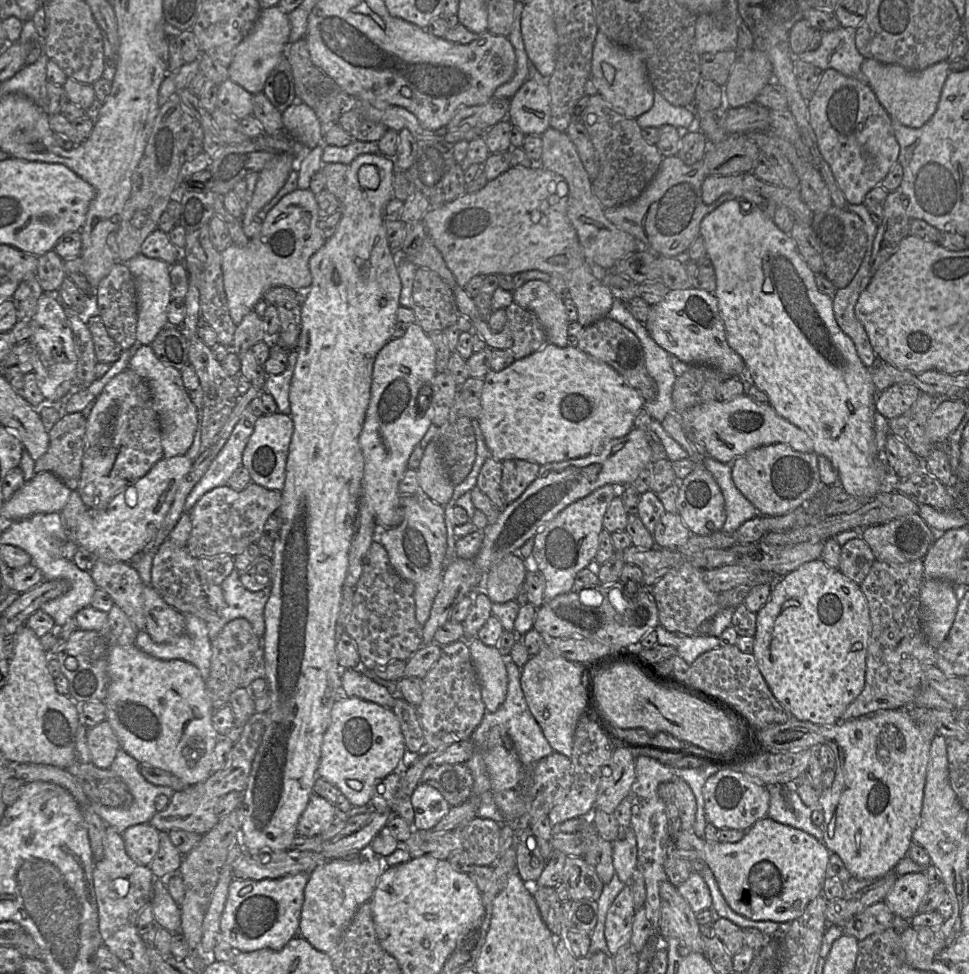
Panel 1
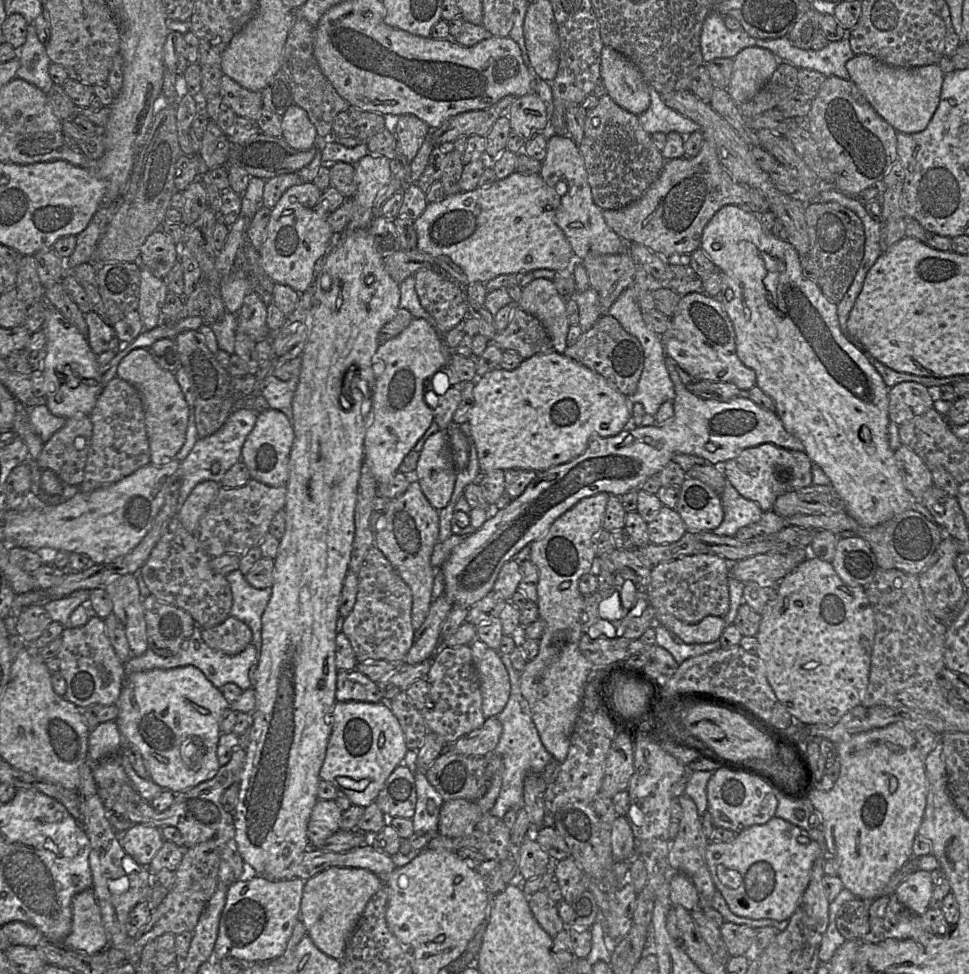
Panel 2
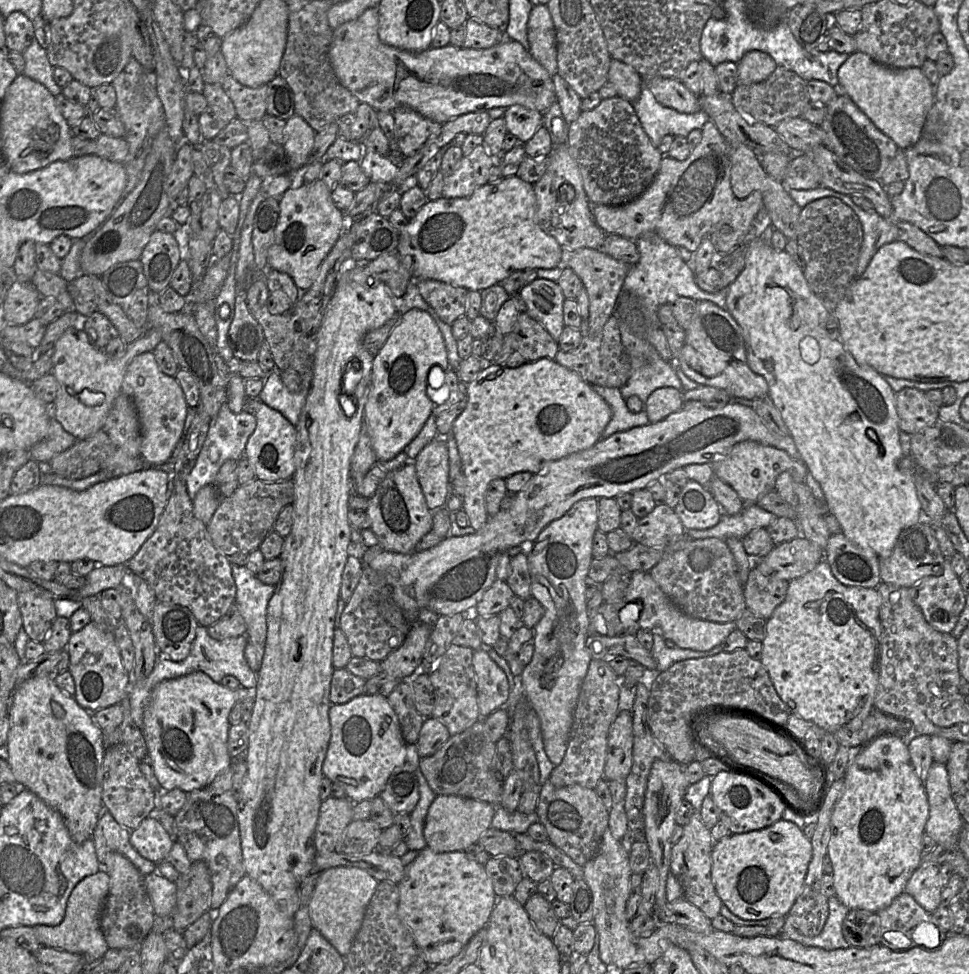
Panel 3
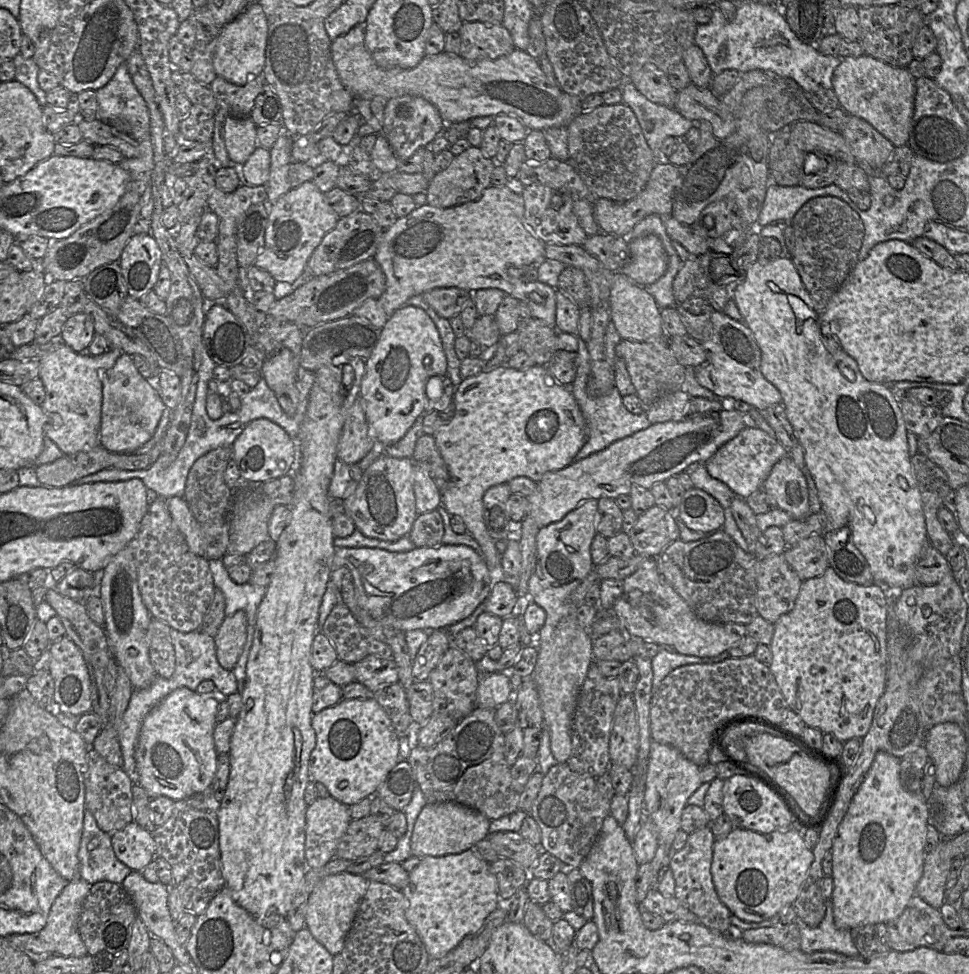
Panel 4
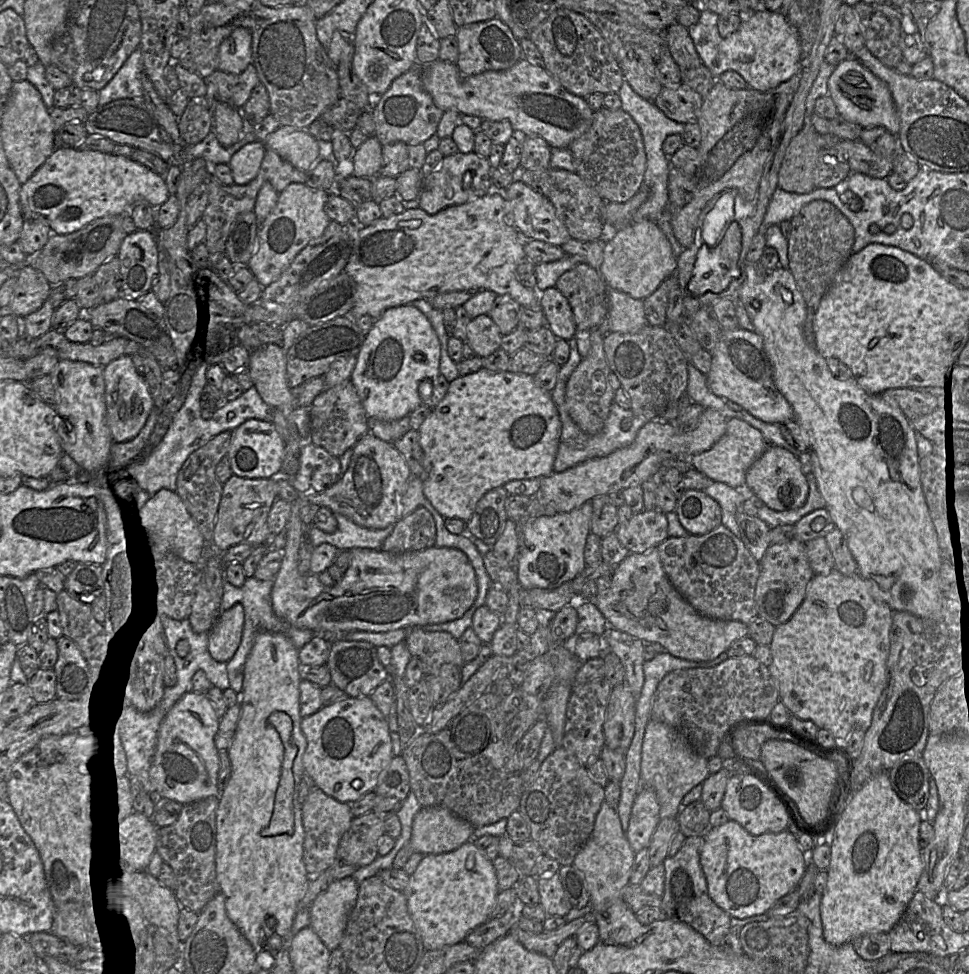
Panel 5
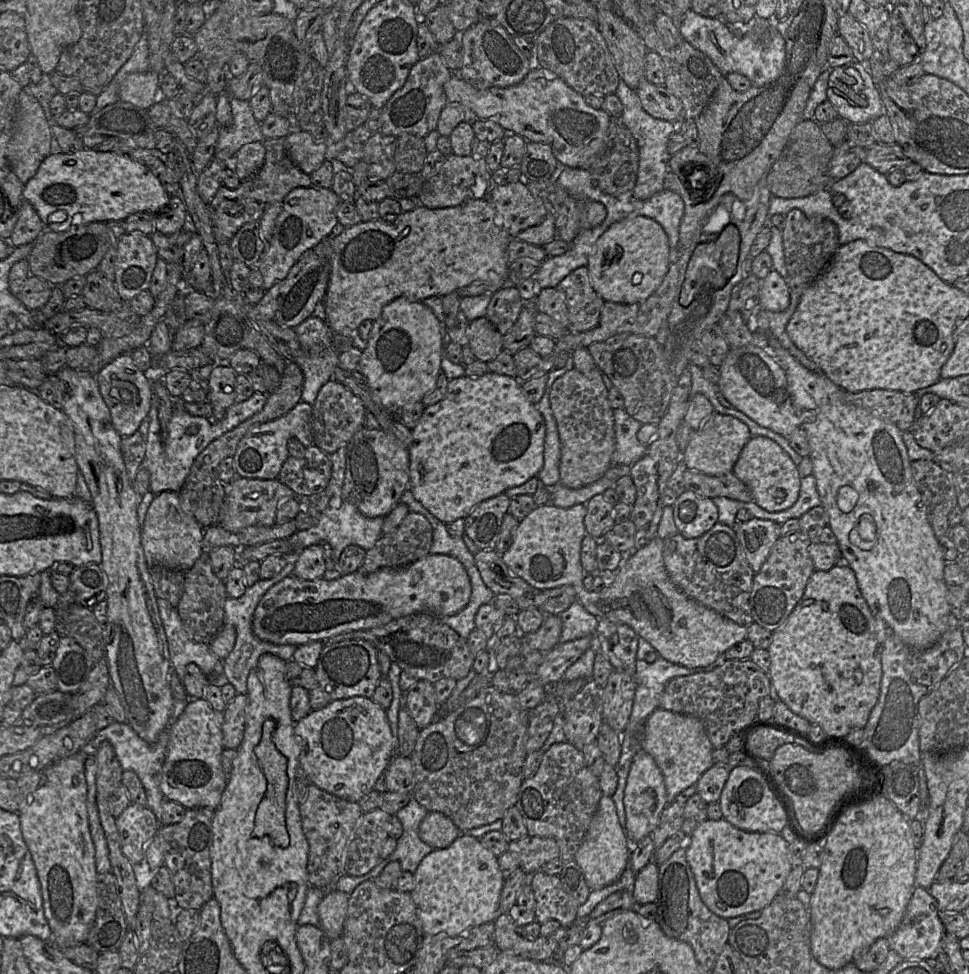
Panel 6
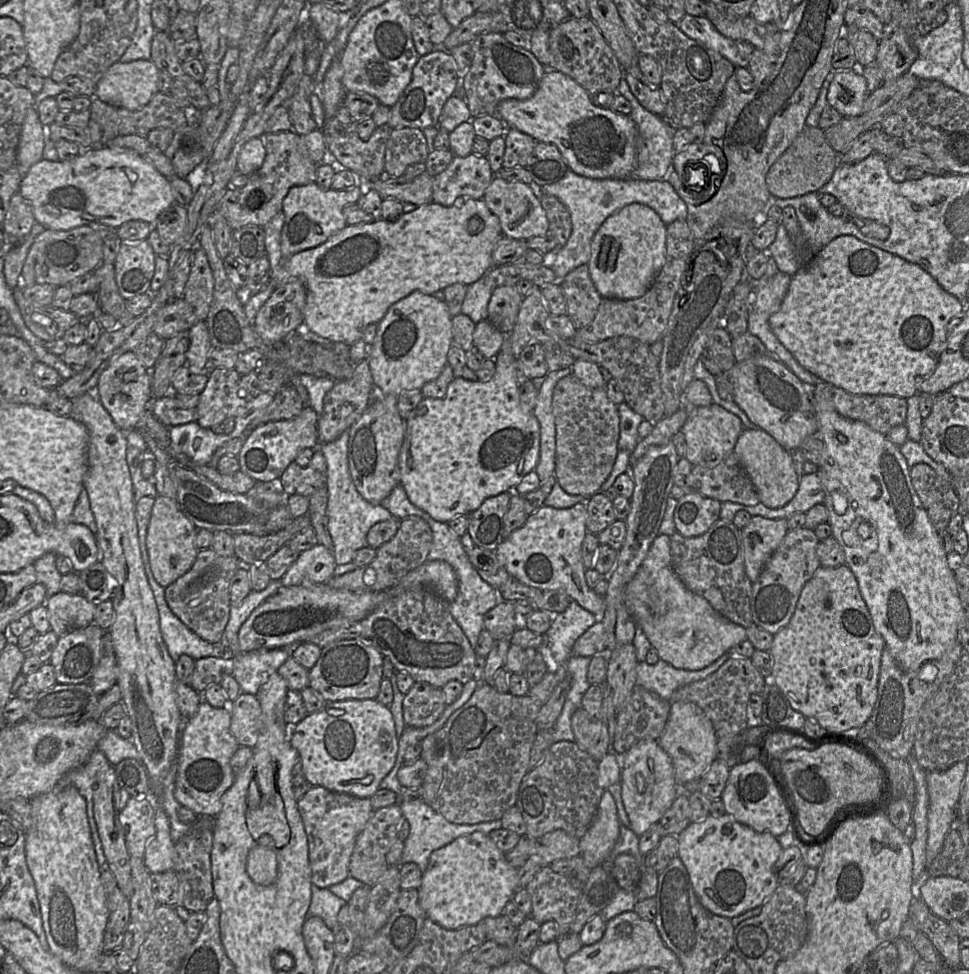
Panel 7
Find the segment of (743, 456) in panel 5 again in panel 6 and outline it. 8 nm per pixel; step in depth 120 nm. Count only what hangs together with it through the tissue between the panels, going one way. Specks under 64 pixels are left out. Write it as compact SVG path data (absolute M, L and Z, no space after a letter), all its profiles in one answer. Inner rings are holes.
M715 412L702 426L694 431L683 454L688 469L710 476L721 476L733 472L739 455L752 437L749 427L736 417Z

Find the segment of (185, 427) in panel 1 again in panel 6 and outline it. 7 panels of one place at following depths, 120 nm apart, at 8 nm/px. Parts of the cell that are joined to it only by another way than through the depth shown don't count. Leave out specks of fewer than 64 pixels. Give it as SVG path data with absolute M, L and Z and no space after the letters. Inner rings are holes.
M122 354L104 366L95 377L110 411L113 427L121 437L133 435L151 407L153 387L149 376L136 366L130 354Z

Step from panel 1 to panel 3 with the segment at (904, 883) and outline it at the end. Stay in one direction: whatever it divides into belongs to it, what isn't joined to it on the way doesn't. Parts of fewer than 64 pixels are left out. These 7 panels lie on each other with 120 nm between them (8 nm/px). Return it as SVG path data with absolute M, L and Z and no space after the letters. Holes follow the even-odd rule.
M922 863L909 878L904 892L911 895L927 912L933 913L940 905L941 890L938 867L934 863Z

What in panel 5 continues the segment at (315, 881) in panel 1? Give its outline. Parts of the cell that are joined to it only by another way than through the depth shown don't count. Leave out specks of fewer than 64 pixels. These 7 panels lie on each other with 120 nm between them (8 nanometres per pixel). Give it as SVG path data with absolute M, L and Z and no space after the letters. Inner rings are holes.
M351 876L336 880L315 898L309 908L310 928L330 951L340 946L358 890L359 884Z

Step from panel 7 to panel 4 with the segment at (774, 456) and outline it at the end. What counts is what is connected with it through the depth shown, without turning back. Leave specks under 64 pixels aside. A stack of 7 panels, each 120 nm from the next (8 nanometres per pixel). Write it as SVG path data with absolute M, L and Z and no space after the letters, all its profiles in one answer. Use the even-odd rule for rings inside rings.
M787 455L779 460L762 485L777 508L786 511L792 519L805 519L810 514L807 482L802 470Z

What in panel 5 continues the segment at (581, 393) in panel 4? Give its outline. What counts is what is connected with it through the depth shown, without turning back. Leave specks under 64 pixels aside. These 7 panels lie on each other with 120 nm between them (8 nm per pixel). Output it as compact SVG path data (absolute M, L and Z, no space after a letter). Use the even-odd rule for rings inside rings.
M575 337L566 341L568 341L570 347L569 358L566 363L560 367L557 375L556 385L551 391L551 396L557 407L559 419L561 422L561 435L557 454L553 464L553 472L563 472L584 461L593 458L604 457L617 449L629 446L636 438L639 429L648 422L643 417L634 415L630 409L623 409L617 403L612 402L610 405L608 417L602 430L595 435L589 435L583 432L571 419L564 399L567 380L581 361L581 356L578 352Z

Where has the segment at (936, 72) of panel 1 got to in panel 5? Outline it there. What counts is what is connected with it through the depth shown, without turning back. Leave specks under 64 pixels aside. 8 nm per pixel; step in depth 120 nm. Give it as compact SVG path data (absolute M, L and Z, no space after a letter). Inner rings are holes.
M846 59L840 62L835 68L828 80L828 95L834 101L838 115L845 120L855 123L862 128L884 127L891 134L897 135L899 131L899 117L895 104L892 99L888 86L876 77L871 71L865 68L855 59Z

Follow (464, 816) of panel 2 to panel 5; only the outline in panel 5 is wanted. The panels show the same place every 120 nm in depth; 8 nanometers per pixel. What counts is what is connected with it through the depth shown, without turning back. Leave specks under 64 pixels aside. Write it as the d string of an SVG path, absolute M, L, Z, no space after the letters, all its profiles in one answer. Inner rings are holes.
M442 806L421 808L414 817L412 833L409 842L397 853L392 868L403 869L414 853L441 854L454 851L473 838L474 827L466 820L458 817Z

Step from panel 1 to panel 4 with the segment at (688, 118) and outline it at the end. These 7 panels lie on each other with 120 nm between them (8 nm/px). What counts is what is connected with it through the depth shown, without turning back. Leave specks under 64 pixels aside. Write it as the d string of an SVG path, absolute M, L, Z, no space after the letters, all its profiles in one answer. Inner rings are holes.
M625 80L621 92L622 103L635 113L655 164L669 163L668 157L661 151L664 140L669 136L682 138L694 122L683 117L675 108L649 101L629 80Z

